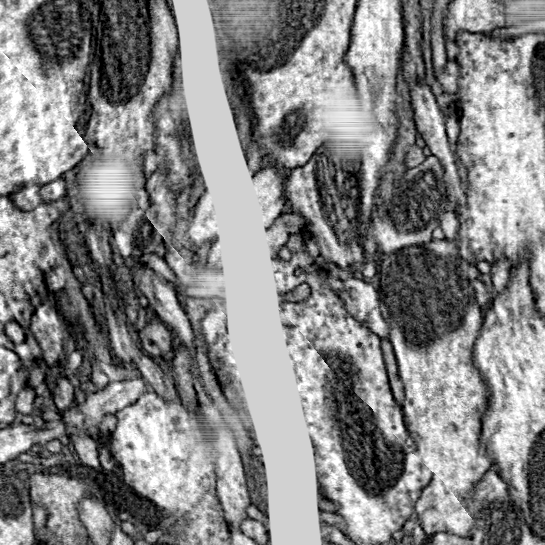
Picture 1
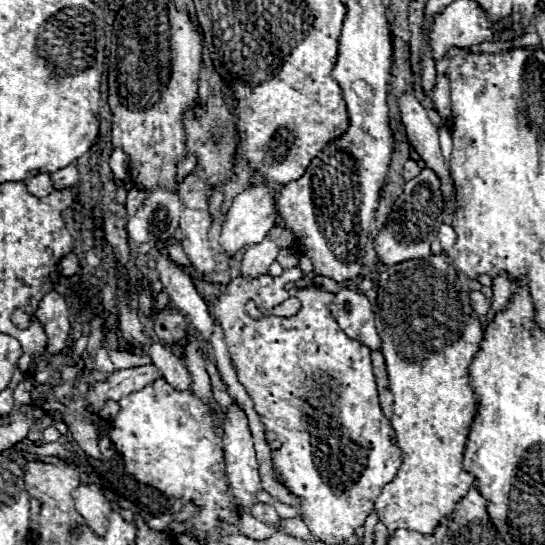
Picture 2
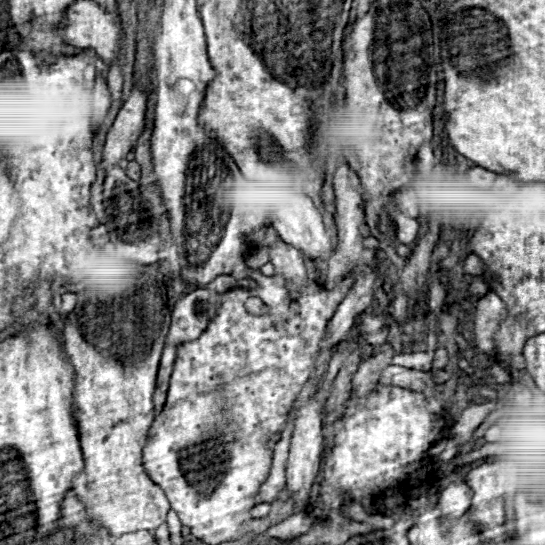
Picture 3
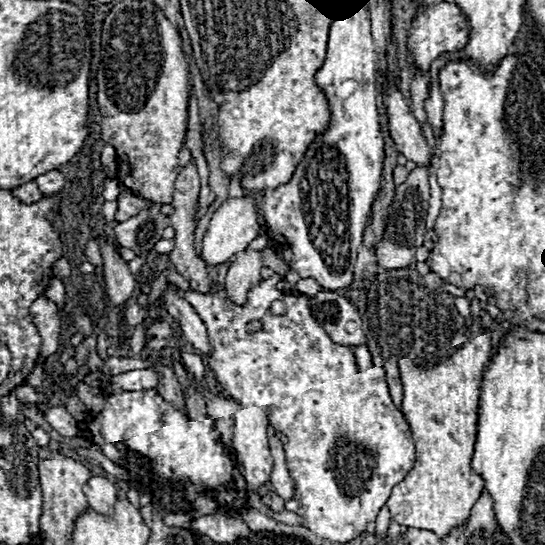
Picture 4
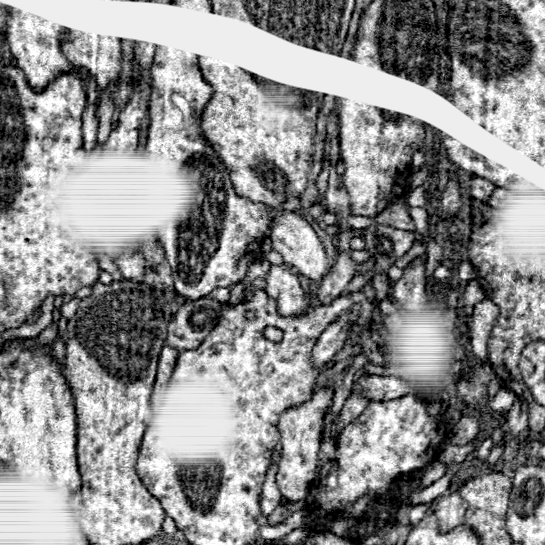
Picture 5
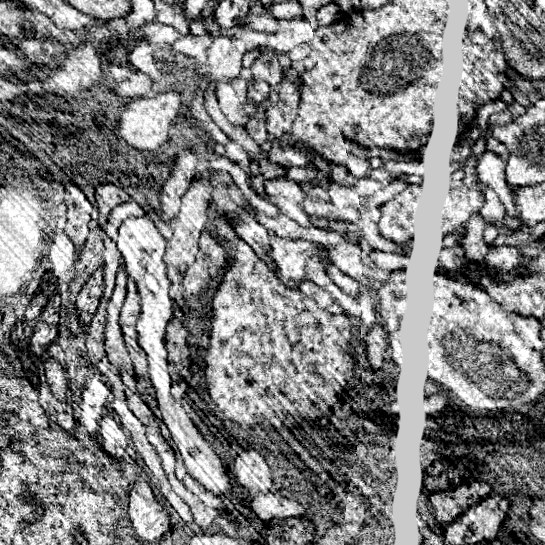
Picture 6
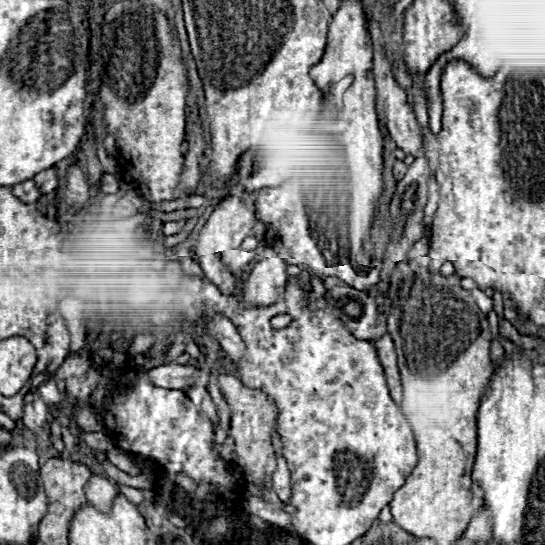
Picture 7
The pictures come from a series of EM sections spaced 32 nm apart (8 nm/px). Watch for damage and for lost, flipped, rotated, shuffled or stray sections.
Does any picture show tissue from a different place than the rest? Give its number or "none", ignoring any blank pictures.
6

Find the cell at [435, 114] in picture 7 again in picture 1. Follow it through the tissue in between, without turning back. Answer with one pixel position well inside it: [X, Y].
[450, 76]

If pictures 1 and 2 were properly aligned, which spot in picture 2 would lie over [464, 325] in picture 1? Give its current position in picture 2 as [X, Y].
[463, 337]

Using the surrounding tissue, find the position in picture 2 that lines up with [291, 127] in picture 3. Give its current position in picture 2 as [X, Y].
[253, 127]

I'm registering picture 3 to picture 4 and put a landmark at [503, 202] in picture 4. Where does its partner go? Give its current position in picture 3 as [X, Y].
[29, 199]

